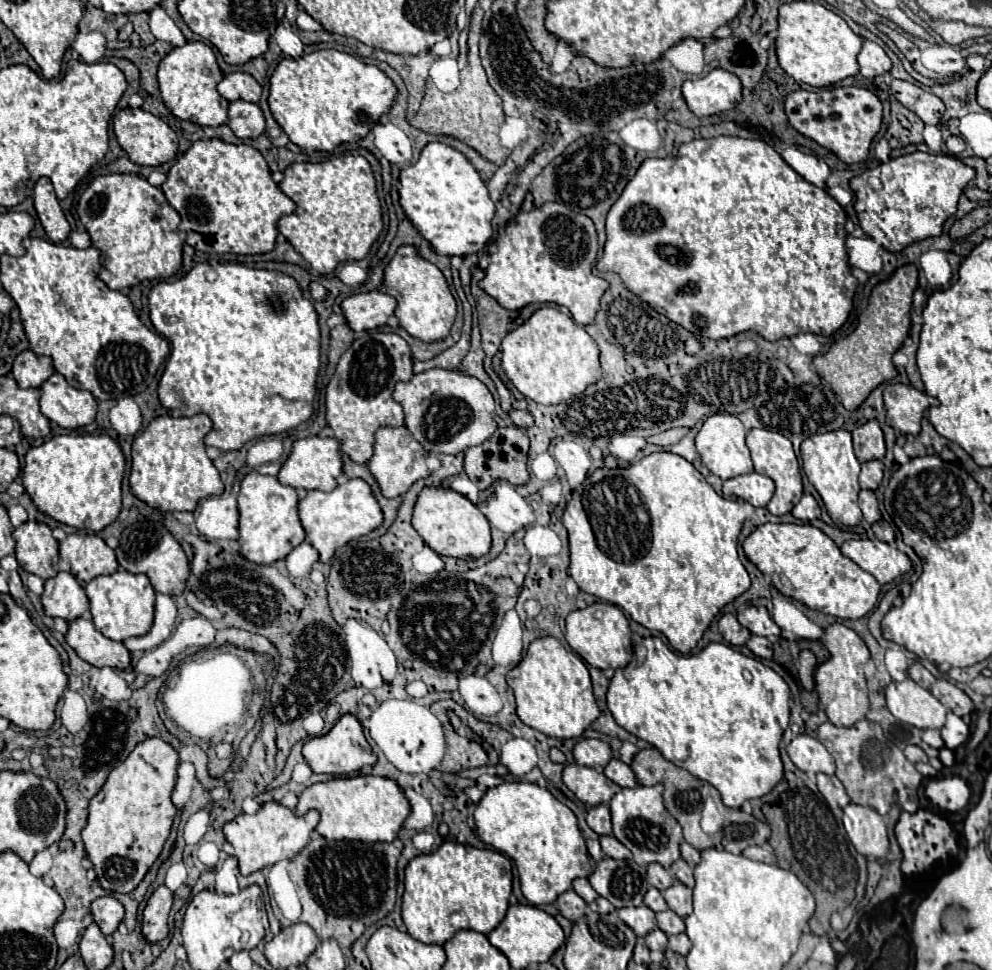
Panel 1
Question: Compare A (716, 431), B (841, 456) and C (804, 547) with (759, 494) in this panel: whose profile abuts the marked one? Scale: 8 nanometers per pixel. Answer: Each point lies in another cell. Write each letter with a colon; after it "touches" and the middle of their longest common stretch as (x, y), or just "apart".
A: touches (737, 475)
B: apart
C: apart

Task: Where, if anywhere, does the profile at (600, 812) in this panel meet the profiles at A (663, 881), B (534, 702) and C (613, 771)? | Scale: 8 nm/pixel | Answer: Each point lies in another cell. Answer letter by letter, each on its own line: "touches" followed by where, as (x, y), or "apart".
A: apart
B: apart
C: apart

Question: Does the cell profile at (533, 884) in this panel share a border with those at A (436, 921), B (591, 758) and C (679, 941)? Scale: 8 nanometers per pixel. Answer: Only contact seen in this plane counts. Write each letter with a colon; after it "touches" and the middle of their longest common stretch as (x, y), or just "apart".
A: touches (504, 853)
B: apart
C: apart

